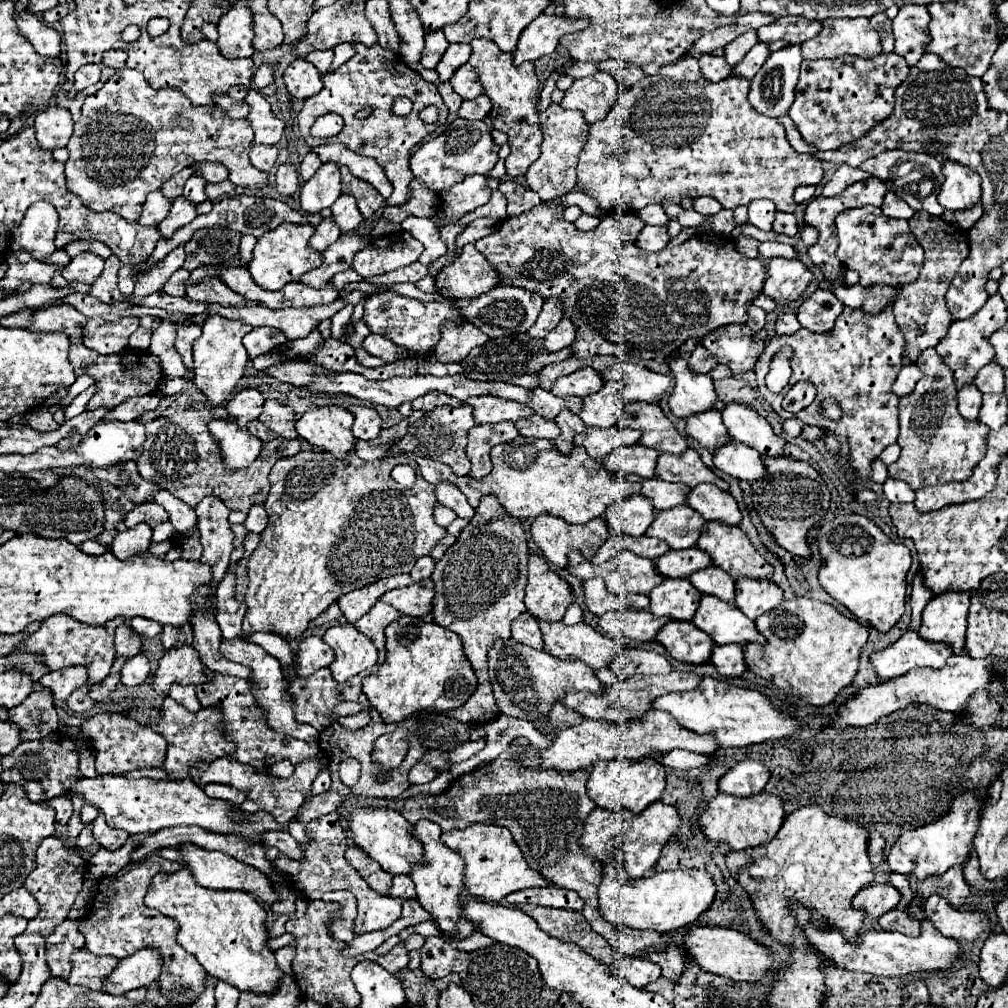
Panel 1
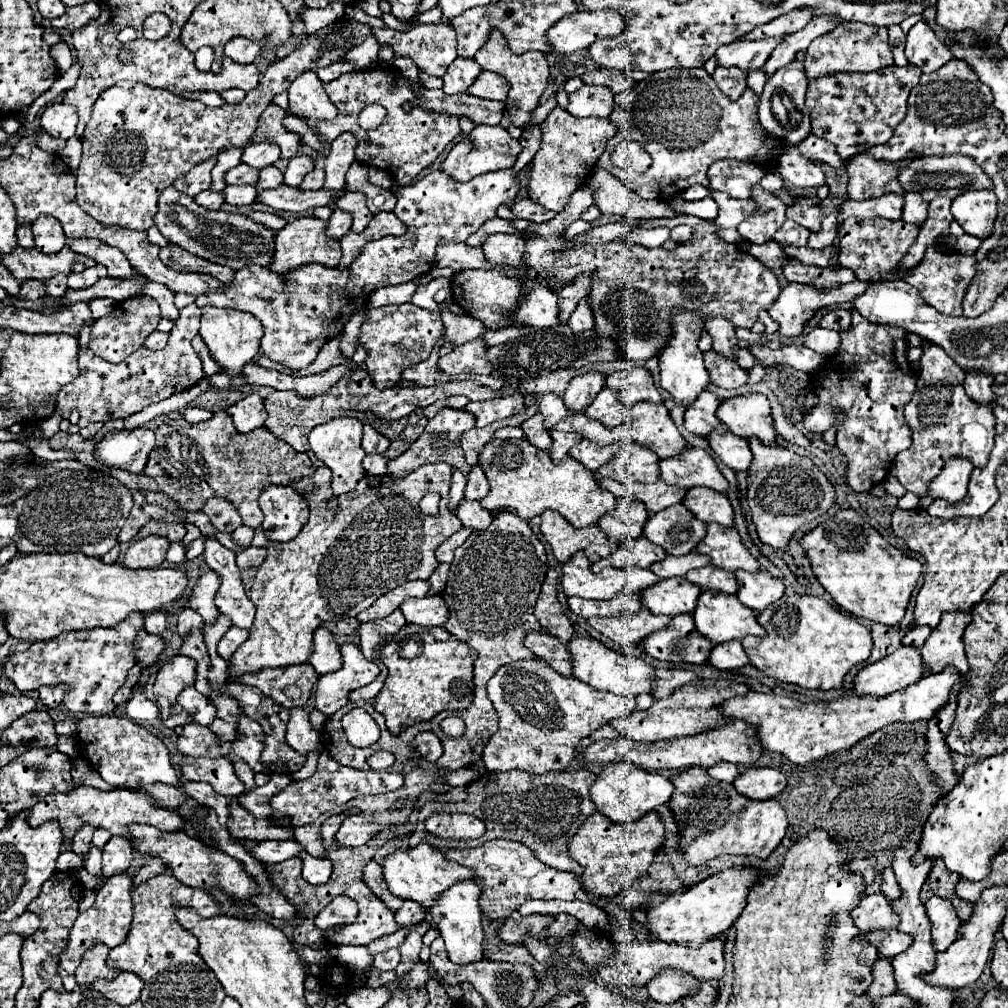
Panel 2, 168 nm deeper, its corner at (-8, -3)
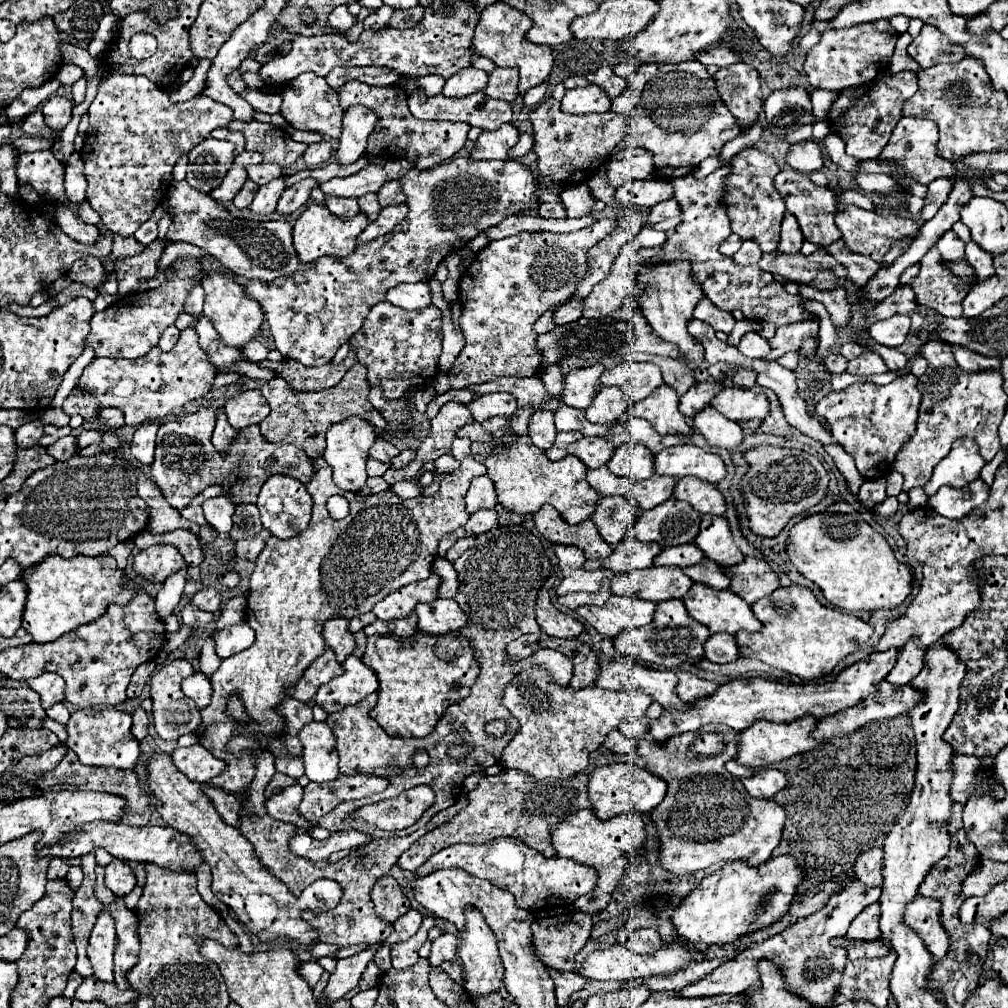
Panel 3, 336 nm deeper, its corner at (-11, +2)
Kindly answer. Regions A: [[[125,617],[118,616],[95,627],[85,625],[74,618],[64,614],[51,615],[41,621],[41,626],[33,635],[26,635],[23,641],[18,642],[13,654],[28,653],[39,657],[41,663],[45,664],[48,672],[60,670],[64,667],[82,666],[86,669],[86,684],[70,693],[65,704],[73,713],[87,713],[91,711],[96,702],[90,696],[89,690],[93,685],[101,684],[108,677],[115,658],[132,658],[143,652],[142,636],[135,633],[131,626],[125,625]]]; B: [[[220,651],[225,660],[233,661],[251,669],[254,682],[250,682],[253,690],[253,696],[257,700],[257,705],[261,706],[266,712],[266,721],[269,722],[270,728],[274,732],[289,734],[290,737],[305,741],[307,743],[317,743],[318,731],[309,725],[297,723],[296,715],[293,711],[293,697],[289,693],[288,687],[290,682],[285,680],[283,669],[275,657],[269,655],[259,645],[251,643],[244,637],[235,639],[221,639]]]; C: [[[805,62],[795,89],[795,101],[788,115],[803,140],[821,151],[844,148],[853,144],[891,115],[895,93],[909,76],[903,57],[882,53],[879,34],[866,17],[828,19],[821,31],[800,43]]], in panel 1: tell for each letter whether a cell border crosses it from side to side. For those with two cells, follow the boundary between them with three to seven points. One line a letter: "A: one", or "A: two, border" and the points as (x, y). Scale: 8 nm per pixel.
A: two, border (124, 623), (114, 632), (113, 643), (116, 657)
B: one
C: two, border (881, 53), (868, 59), (854, 55), (841, 55), (831, 59), (807, 59), (805, 61)

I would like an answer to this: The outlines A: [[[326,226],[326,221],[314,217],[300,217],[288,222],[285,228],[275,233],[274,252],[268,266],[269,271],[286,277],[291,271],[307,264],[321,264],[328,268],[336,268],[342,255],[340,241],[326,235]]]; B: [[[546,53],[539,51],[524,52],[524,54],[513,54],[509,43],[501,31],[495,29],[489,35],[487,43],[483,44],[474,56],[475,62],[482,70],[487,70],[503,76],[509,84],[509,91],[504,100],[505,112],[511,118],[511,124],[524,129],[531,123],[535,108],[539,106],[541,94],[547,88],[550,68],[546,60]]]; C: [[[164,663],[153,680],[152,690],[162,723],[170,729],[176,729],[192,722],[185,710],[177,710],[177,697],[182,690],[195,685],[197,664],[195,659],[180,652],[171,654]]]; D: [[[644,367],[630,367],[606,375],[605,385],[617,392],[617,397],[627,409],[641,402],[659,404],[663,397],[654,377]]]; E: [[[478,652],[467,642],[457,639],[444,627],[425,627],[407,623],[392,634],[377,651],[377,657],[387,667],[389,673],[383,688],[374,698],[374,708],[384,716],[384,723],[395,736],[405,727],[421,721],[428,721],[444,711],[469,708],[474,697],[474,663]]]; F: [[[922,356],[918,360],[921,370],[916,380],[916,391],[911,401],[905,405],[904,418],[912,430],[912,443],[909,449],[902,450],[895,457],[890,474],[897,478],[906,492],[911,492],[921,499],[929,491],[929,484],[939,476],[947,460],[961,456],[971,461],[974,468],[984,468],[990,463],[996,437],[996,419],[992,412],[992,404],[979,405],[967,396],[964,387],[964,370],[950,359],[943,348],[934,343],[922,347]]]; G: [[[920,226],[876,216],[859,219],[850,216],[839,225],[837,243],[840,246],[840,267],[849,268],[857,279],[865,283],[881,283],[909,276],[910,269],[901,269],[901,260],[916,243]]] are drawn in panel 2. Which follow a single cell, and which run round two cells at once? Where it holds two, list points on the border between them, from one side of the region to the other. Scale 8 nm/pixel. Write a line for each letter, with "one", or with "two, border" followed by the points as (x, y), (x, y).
A: one
B: one
C: one
D: one
E: one
F: one
G: one

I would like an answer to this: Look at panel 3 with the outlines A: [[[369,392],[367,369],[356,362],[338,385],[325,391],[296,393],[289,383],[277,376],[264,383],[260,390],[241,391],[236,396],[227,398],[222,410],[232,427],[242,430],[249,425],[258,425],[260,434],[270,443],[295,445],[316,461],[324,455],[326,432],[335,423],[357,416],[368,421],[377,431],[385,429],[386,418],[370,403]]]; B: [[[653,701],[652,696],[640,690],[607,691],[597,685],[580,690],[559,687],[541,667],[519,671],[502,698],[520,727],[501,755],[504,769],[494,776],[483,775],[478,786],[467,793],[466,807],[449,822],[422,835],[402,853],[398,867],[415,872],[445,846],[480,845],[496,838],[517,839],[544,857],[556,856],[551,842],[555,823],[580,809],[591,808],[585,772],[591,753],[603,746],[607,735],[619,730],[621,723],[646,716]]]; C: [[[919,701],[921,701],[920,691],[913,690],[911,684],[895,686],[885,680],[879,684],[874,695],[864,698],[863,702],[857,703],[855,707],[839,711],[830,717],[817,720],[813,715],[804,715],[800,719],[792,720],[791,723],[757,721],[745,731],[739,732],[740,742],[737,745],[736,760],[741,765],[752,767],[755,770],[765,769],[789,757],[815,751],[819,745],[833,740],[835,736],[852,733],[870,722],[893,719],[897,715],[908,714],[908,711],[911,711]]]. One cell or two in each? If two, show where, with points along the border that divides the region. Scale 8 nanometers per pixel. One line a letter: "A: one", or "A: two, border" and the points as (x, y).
A: two, border (259, 390), (259, 394), (269, 407), (269, 412), (257, 424)
B: two, border (504, 768), (522, 770), (539, 780), (566, 778), (572, 774), (584, 772)
C: two, border (817, 720), (811, 736), (821, 743)

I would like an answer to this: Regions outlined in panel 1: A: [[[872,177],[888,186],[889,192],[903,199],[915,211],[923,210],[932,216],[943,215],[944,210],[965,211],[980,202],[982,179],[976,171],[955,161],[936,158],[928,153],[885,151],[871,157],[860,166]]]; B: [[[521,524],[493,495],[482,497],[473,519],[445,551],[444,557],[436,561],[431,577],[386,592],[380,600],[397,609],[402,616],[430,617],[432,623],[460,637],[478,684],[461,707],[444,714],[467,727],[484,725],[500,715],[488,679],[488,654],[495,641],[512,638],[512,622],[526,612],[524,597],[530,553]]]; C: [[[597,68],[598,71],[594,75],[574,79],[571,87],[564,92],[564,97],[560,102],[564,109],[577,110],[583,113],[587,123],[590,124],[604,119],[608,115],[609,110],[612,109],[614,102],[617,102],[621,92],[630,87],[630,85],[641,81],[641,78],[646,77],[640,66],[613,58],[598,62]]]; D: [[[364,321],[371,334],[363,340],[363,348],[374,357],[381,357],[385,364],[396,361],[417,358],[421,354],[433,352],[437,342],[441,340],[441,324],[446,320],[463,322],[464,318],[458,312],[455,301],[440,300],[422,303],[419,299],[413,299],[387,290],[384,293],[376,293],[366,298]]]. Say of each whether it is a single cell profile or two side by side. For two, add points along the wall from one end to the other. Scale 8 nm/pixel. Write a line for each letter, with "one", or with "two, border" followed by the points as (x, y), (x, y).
A: two, border (946, 160), (943, 163), (944, 178), (940, 189), (935, 194), (938, 204), (943, 210)
B: two, border (430, 578), (434, 588), (433, 608), (429, 614), (430, 616)
C: two, border (598, 71), (603, 70), (607, 72), (622, 90)
D: two, border (371, 334), (382, 334), (396, 344), (420, 354)

